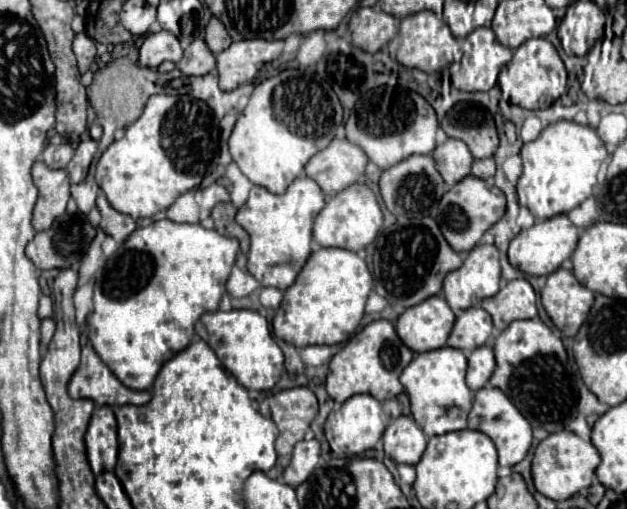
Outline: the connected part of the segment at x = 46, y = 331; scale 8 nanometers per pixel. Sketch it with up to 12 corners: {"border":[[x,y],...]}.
{"border":[[45,318],[41,324],[41,342],[51,342],[55,332],[53,318]]}

